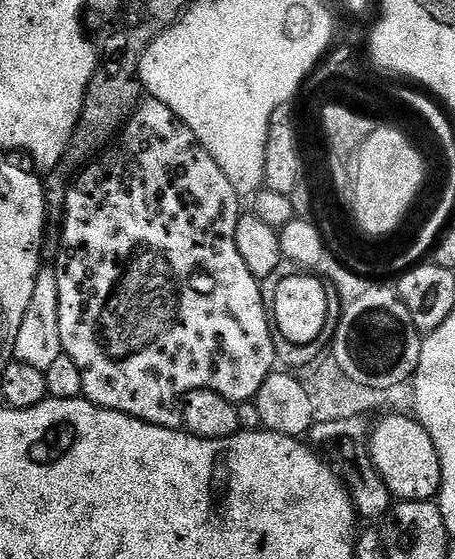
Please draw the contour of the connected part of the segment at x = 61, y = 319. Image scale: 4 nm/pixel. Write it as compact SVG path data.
M151 99L141 100L131 117L129 117L128 124L124 126L115 144L103 155L97 156L95 160L77 176L76 180L68 186L68 194L66 195L66 203L64 204L64 215L60 226L60 256L57 257L54 266L56 278L58 279L58 331L60 332L61 350L63 350L66 356L78 367L78 371L82 375L83 396L91 401L92 404L99 405L101 409L113 409L119 413L124 413L128 417L137 417L139 421L148 421L151 425L160 425L163 429L180 429L182 425L182 413L178 408L178 402L190 391L194 391L195 389L209 389L233 403L241 403L240 401L251 402L260 390L265 378L268 377L268 374L277 368L276 345L272 342L274 329L270 324L270 313L266 308L265 294L264 297L260 294L261 282L253 276L246 265L242 263L242 255L238 255L236 228L242 216L240 201L242 201L241 194L237 193L235 187L230 183L230 179L226 179L226 175L222 169L218 167L218 163L214 163L214 159L200 146L200 142L196 140L195 135L192 134L184 124L177 121L174 113L170 111L164 103Z

